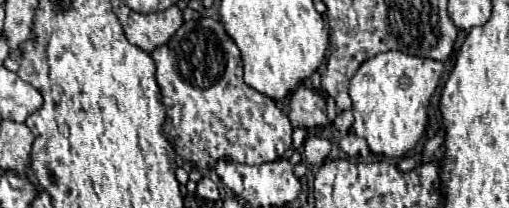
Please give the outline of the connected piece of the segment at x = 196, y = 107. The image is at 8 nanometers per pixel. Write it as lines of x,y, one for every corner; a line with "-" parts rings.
200,18
196,22
184,22
168,44
158,46
150,56
156,62
156,80
166,106
164,134
176,144
176,152
184,160
198,168
212,168
222,156
244,164
264,164
280,160
292,148
292,124
288,116
274,100
244,82
240,50
218,20

